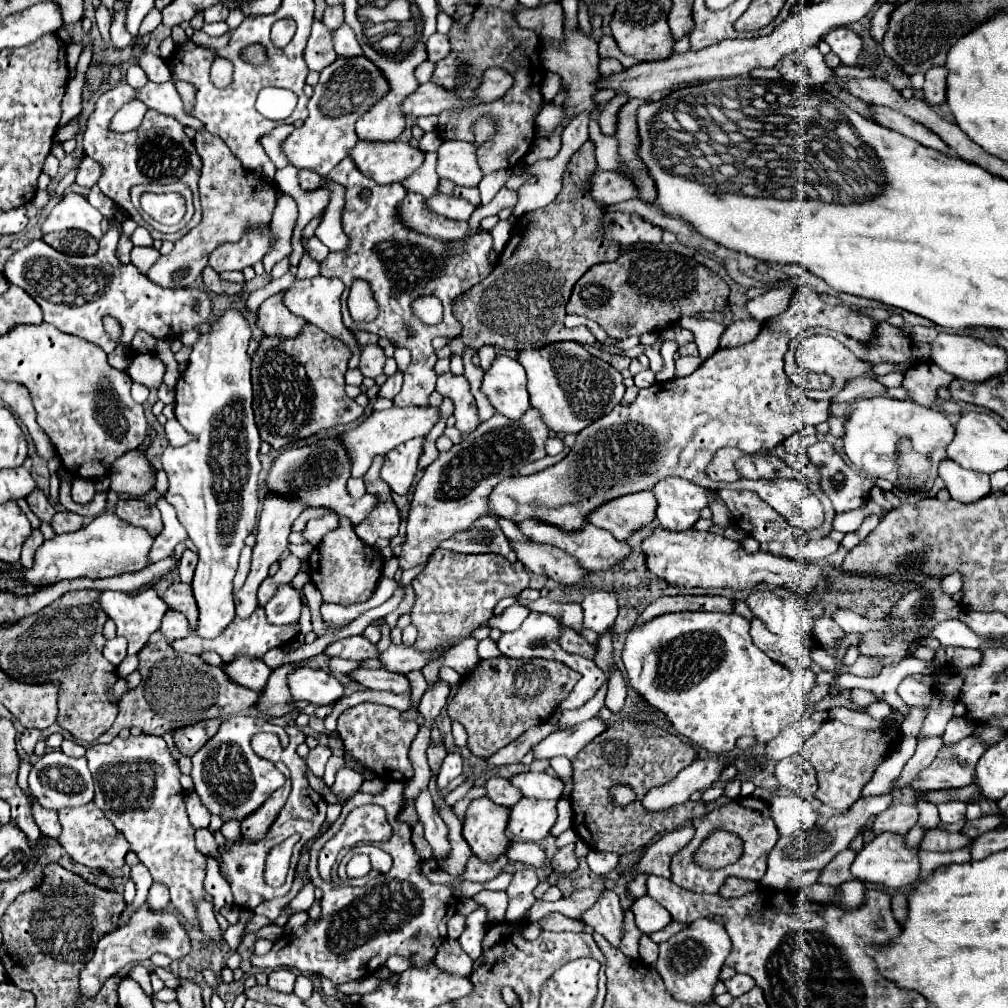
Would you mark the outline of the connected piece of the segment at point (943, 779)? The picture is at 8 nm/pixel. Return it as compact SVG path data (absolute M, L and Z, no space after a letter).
M966 737L956 745L942 747L932 765L924 769L910 783L910 787L916 791L920 789L934 791L934 789L958 789L972 785L976 763L987 749L988 747L978 743L974 737Z

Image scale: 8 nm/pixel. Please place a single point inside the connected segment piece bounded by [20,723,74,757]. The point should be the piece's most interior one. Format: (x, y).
(31, 736)

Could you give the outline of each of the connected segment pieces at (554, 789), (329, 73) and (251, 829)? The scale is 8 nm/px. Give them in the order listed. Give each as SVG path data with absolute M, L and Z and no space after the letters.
M516 773L510 777L510 783L522 791L524 797L530 799L560 799L562 797L562 781L560 777L552 777L548 773Z
M364 55L338 57L332 61L320 71L320 81L308 101L308 119L300 129L294 129L294 133L282 145L290 165L327 177L356 145L354 125L358 117L362 117L366 109L372 109L376 101L382 101L388 95L388 89L390 85L384 73L380 73L380 69L376 69L376 65L372 65L372 61L368 61Z
M290 781L280 787L278 791L274 791L260 809L256 809L256 813L252 813L252 817L244 817L242 821L242 833L246 839L250 841L256 841L256 839L262 839L264 833L268 831L268 827L272 825L272 821L278 817L280 809L284 807L286 799L288 799L288 793L290 793Z

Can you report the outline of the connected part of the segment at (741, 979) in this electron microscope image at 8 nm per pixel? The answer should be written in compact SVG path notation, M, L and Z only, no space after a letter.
M734 975L728 981L724 981L724 985L728 985L728 992L737 998L744 993L747 993L755 986L755 981L749 975Z

